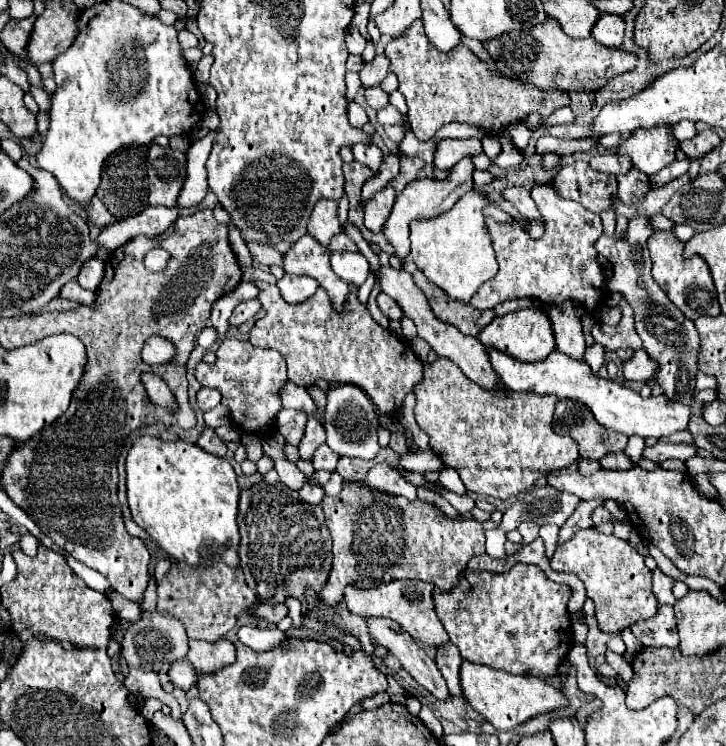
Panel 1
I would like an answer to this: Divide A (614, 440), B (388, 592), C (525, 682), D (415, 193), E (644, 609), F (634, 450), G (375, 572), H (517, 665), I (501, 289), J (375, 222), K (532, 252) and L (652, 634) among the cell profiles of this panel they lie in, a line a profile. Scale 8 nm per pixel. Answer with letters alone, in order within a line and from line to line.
A
B
C
D
E
F
G
H
I K
J
L

